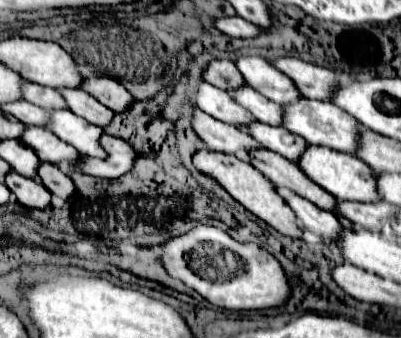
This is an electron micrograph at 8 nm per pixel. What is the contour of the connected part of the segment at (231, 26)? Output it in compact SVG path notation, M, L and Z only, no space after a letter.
M225 17L225 19L219 19L217 21L217 29L227 33L229 37L239 37L239 39L253 39L253 37L259 37L263 33L261 27L245 21L243 17Z

